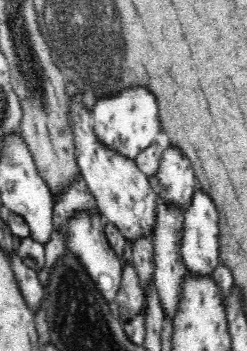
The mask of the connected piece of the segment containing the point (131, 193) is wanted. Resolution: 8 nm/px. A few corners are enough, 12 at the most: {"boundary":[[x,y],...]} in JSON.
{"boundary":[[72,98],[81,176],[102,219],[153,240],[159,196],[134,160],[103,148]]}

